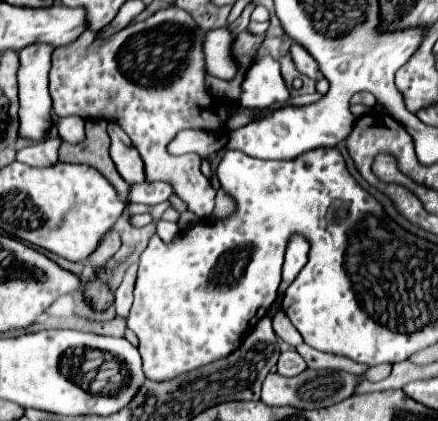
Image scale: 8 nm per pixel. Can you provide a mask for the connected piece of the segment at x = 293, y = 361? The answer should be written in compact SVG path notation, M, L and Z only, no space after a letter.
M295 350L283 352L283 354L279 356L277 372L279 372L281 376L297 376L297 374L301 374L305 368L307 368L305 360L303 360Z

